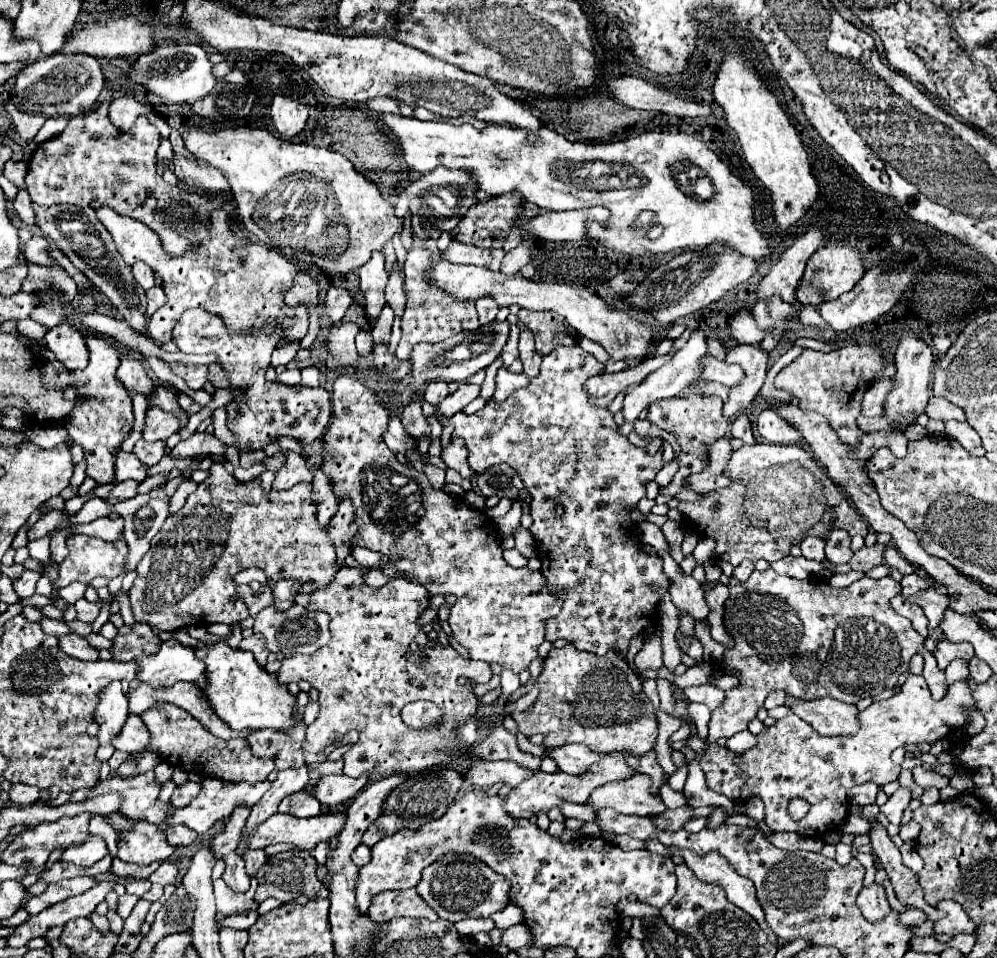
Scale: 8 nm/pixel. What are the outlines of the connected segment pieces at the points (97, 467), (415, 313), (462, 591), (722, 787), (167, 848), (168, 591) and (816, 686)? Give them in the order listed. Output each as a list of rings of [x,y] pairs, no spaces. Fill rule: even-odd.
[[[89,336],[87,348],[89,348],[89,366],[83,372],[73,373],[62,367],[50,350],[42,350],[41,376],[43,376],[43,388],[63,390],[67,386],[75,386],[77,396],[83,398],[83,402],[67,418],[67,432],[75,440],[75,444],[81,444],[85,448],[87,478],[93,478],[99,486],[103,486],[115,482],[115,454],[119,452],[121,444],[129,438],[135,418],[131,410],[131,398],[115,378],[119,366],[117,342],[105,336]]]
[[[417,238],[413,242],[413,248],[407,254],[405,260],[405,294],[407,294],[407,304],[405,304],[405,314],[401,322],[401,342],[397,346],[397,358],[407,360],[409,358],[409,346],[415,346],[419,342],[441,342],[449,336],[455,336],[459,332],[471,332],[479,330],[477,322],[477,312],[473,302],[455,302],[451,296],[443,296],[443,292],[435,292],[427,280],[423,280],[423,272],[429,268],[429,258],[437,254],[437,244],[431,238]]]
[[[343,374],[333,384],[333,424],[323,436],[327,450],[327,462],[323,472],[327,474],[337,500],[349,498],[355,506],[355,522],[359,526],[355,546],[369,548],[387,558],[381,566],[387,578],[405,576],[411,582],[425,586],[429,598],[441,594],[453,594],[457,598],[449,626],[453,638],[469,652],[471,660],[485,660],[513,670],[515,674],[529,668],[537,658],[537,648],[545,640],[543,624],[551,616],[559,614],[559,602],[553,592],[543,588],[543,576],[529,568],[513,568],[503,560],[503,548],[497,540],[491,518],[467,506],[463,498],[451,496],[443,490],[435,490],[427,476],[419,470],[401,466],[395,454],[385,446],[383,434],[387,432],[387,410],[377,404],[375,394],[349,374]]]
[[[909,674],[905,684],[901,686],[899,694],[895,694],[887,700],[881,700],[881,702],[873,702],[869,708],[859,712],[859,716],[857,716],[859,730],[851,738],[847,738],[847,736],[821,736],[807,722],[799,720],[795,714],[789,714],[789,716],[777,720],[771,726],[773,730],[765,728],[761,734],[757,734],[757,744],[743,754],[735,754],[727,746],[709,744],[707,754],[701,758],[701,770],[705,772],[707,786],[713,792],[725,794],[733,802],[761,798],[765,804],[765,824],[773,832],[797,832],[807,838],[819,838],[825,832],[839,828],[843,824],[843,820],[847,818],[847,790],[849,788],[863,784],[863,782],[875,782],[877,786],[885,786],[887,782],[897,780],[901,766],[893,764],[891,752],[899,746],[915,744],[915,742],[933,744],[935,740],[941,740],[943,736],[947,736],[951,730],[965,726],[967,718],[963,716],[963,710],[961,710],[963,706],[975,706],[975,702],[971,700],[971,690],[967,688],[965,680],[951,684],[945,698],[935,702],[931,698],[931,692],[929,692],[923,676]],[[791,798],[803,798],[811,804],[811,810],[799,822],[791,820],[787,814],[787,802]]]
[[[147,820],[135,822],[135,830],[121,832],[119,834],[119,860],[127,864],[137,866],[149,866],[151,862],[163,862],[169,860],[175,852],[175,846],[171,846],[165,840],[165,834],[159,832],[155,824],[149,824]]]
[[[213,464],[211,466],[211,478],[201,482],[197,492],[193,492],[185,506],[175,512],[175,514],[169,514],[167,520],[163,522],[163,526],[159,528],[157,536],[151,540],[151,548],[147,552],[147,556],[143,556],[143,560],[139,562],[137,566],[137,580],[129,592],[129,600],[131,600],[131,608],[133,608],[133,614],[135,614],[135,620],[137,622],[147,622],[151,626],[157,626],[159,630],[167,630],[167,632],[175,632],[179,628],[187,628],[187,626],[201,626],[201,620],[203,620],[203,626],[209,626],[209,624],[215,624],[215,622],[223,622],[223,624],[237,624],[245,618],[249,618],[249,612],[247,612],[247,606],[243,604],[243,600],[237,596],[237,586],[233,582],[233,576],[241,570],[247,570],[247,568],[253,568],[253,566],[259,566],[261,570],[265,570],[269,574],[269,578],[279,578],[279,580],[295,580],[299,584],[299,588],[303,584],[307,584],[309,580],[315,584],[315,588],[321,588],[321,586],[327,586],[329,580],[335,576],[337,572],[337,566],[335,566],[335,546],[329,542],[329,528],[327,532],[319,532],[319,524],[315,524],[315,506],[311,504],[311,484],[295,484],[293,488],[285,490],[285,492],[277,492],[277,490],[271,490],[271,498],[265,498],[261,486],[259,486],[259,480],[253,480],[253,482],[247,482],[247,484],[241,484],[235,480],[233,474],[229,474],[221,464]]]
[[[775,570],[753,572],[747,582],[729,582],[729,600],[725,604],[725,624],[729,634],[735,640],[735,648],[725,652],[725,666],[737,668],[741,672],[741,684],[733,690],[727,690],[725,702],[713,712],[709,722],[709,742],[719,738],[731,738],[735,732],[747,730],[751,718],[763,706],[765,698],[773,690],[783,690],[791,696],[803,696],[805,700],[831,696],[835,700],[855,704],[861,698],[873,698],[885,688],[893,688],[909,666],[913,654],[923,648],[923,636],[919,636],[909,620],[899,616],[889,600],[901,594],[901,584],[893,578],[867,578],[853,582],[849,588],[837,590],[827,582],[807,578],[795,580],[789,576],[779,576]]]

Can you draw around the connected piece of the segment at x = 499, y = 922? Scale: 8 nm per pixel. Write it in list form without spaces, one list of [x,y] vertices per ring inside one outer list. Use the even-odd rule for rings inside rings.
[[[507,904],[507,908],[503,908],[501,912],[495,912],[495,916],[491,916],[491,920],[495,922],[495,928],[507,930],[507,928],[523,922],[523,912],[519,912],[519,908],[515,904]]]

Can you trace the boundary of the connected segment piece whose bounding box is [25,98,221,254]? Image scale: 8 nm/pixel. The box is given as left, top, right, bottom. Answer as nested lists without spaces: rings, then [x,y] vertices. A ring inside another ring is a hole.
[[[107,98],[91,114],[71,118],[59,136],[43,142],[35,150],[25,178],[29,196],[39,206],[109,206],[117,214],[135,218],[155,230],[167,252],[183,254],[191,242],[209,236],[209,212],[221,208],[221,204],[219,200],[207,200],[205,196],[195,196],[195,192],[167,184],[157,174],[155,152],[159,146],[159,130],[145,116],[139,116],[129,130],[119,130],[107,116],[111,102],[113,98]],[[119,162],[135,164],[135,176],[127,184],[119,184],[115,176]]]

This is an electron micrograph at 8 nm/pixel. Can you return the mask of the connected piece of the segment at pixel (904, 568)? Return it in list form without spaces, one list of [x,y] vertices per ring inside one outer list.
[[[889,546],[885,552],[883,552],[883,564],[887,564],[887,566],[891,566],[891,568],[897,568],[903,576],[905,574],[913,574],[917,568],[911,564],[911,562],[907,562],[893,546]]]

